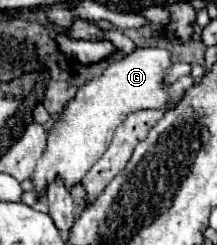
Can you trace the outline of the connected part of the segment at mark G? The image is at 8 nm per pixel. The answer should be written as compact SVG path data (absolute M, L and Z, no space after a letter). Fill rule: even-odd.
M137 48L133 54L127 54L123 60L111 62L101 76L85 82L77 90L75 98L71 98L63 106L63 110L53 116L53 126L47 130L47 148L45 148L43 156L37 160L37 166L31 174L33 192L39 198L43 198L47 186L55 178L61 178L65 188L71 188L75 182L81 182L85 178L87 170L105 154L105 150L111 144L111 138L113 138L117 124L121 124L127 118L127 114L143 110L143 108L163 108L167 102L167 90L163 84L163 76L169 68L171 68L171 56L167 50L163 50L163 48Z

